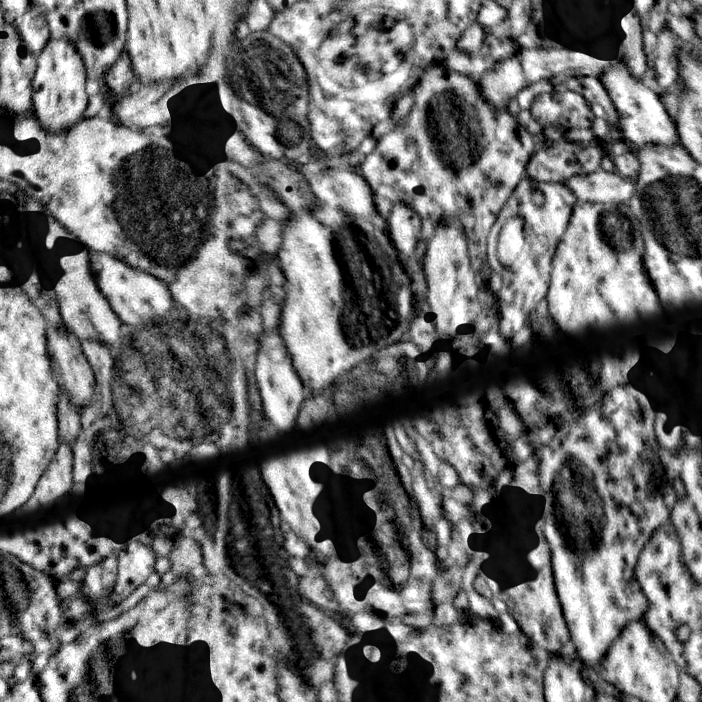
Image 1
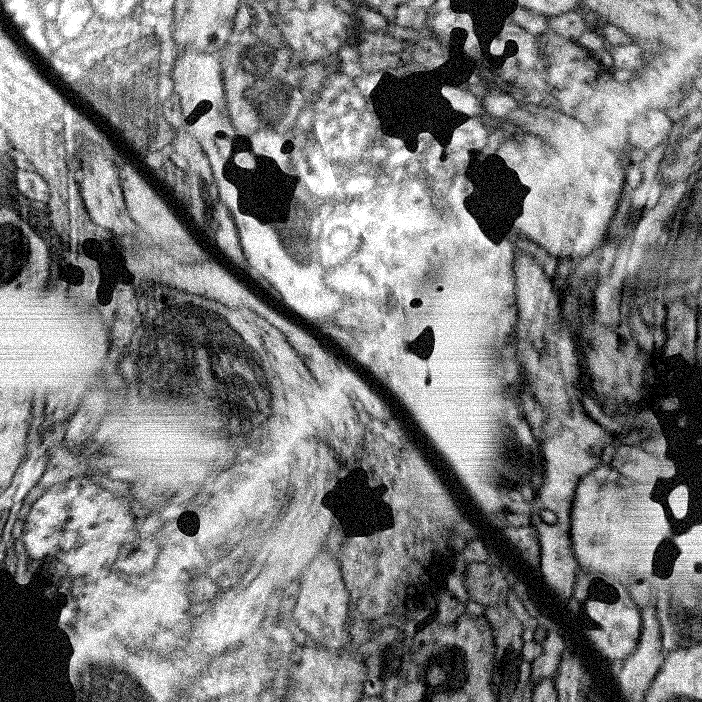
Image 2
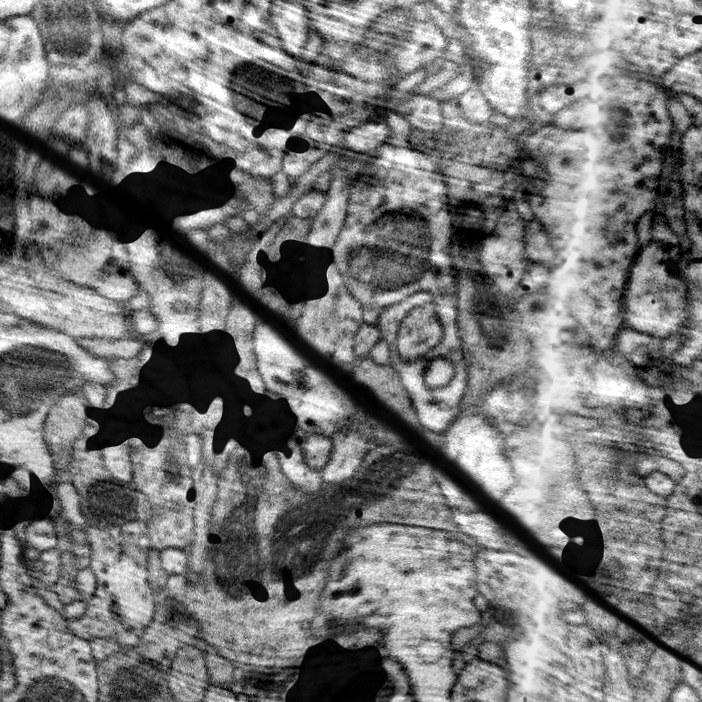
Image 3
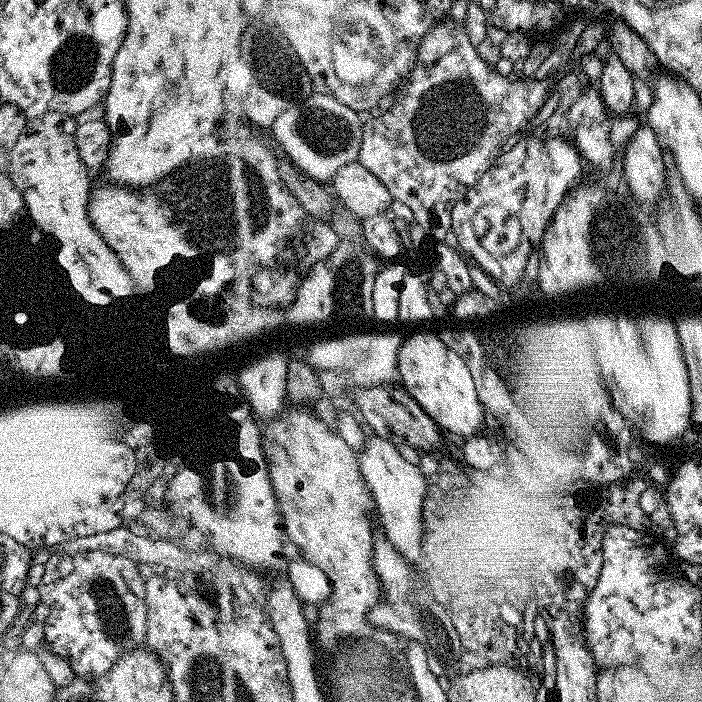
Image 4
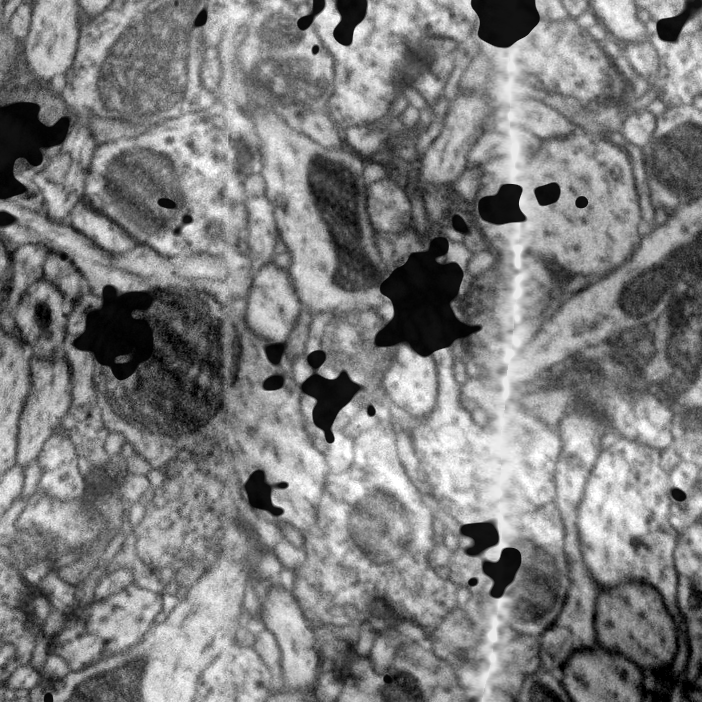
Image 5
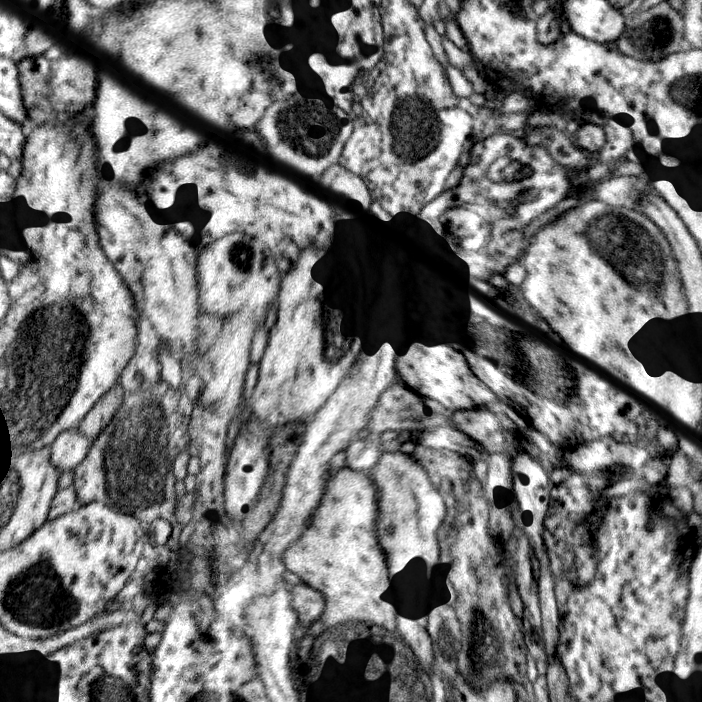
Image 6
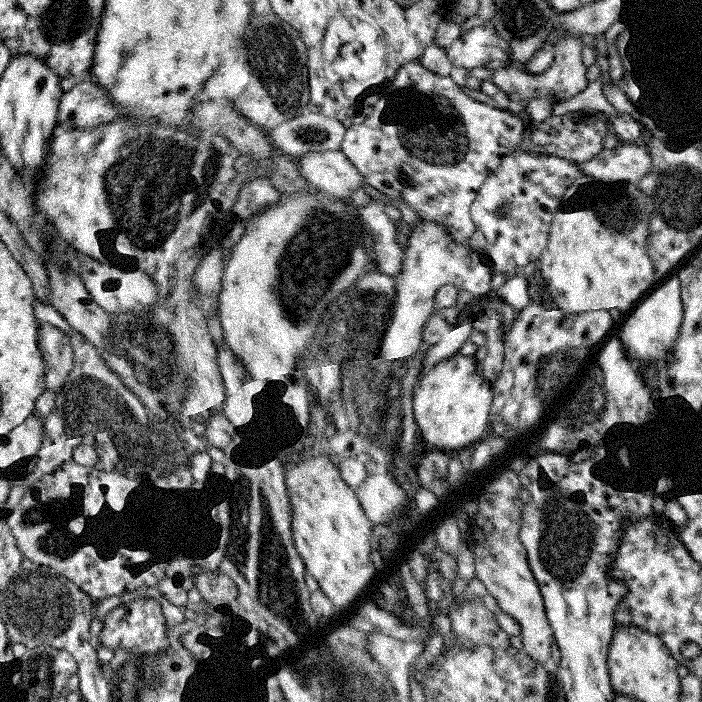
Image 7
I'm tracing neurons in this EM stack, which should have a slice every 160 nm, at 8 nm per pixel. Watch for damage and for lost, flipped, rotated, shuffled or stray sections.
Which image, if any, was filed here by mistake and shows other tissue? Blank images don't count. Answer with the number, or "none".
3

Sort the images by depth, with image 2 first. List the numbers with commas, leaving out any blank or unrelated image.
2, 5, 1, 7, 4, 6

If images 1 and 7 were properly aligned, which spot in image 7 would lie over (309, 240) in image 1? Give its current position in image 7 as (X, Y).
(270, 201)

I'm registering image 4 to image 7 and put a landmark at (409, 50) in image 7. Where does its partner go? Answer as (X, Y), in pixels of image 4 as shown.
(439, 37)

